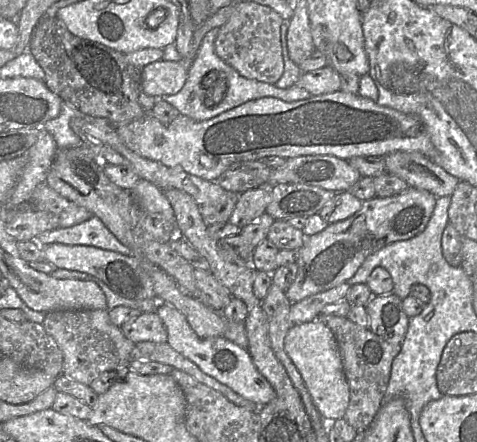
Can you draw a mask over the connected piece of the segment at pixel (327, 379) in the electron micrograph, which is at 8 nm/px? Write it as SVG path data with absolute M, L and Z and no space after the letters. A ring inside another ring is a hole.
M319 319L293 325L284 341L285 352L301 373L313 403L326 421L344 417L350 390L343 370L338 342L329 327Z

